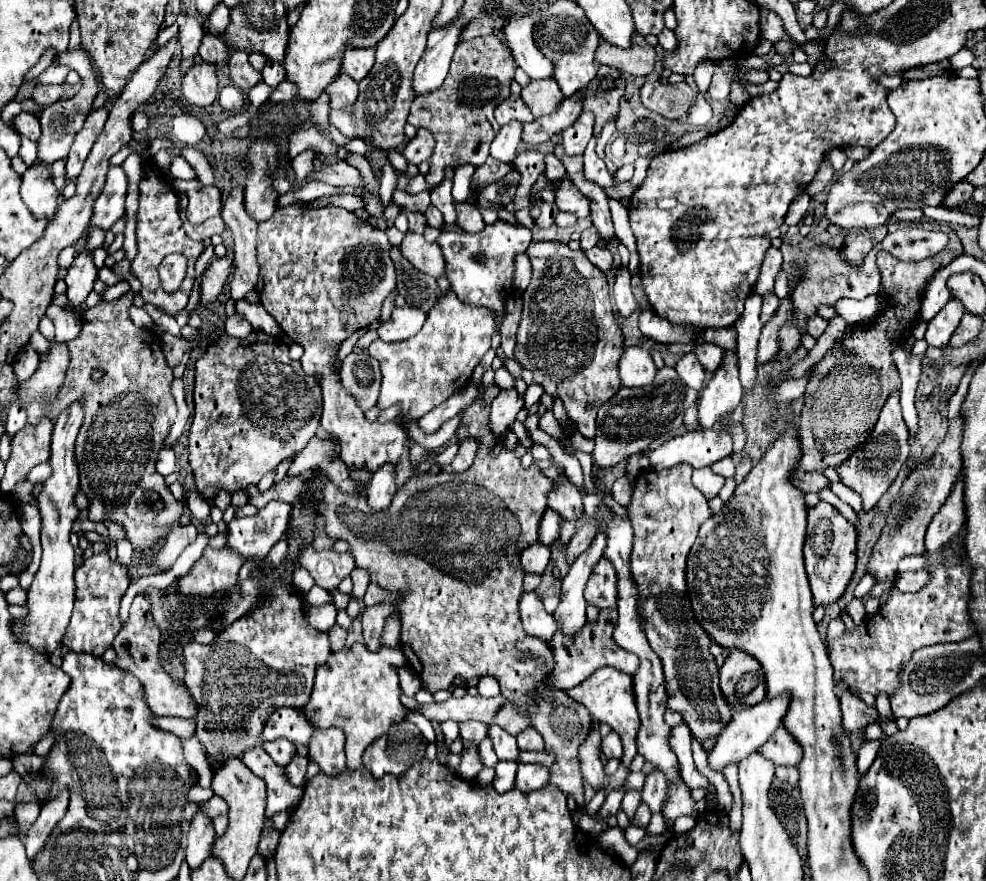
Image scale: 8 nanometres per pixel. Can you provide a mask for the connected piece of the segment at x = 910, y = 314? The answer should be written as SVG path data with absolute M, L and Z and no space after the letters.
M949 232L949 246L935 258L917 264L897 260L887 252L879 252L877 265L881 272L881 286L885 308L867 324L857 324L851 332L845 332L843 342L835 344L819 364L811 366L807 390L803 394L805 404L799 416L799 442L801 460L799 468L805 472L837 466L851 456L851 450L867 440L879 412L893 392L899 392L901 380L897 366L891 358L891 350L903 346L913 328L919 324L919 310L923 290L933 274L947 266L963 252L963 246L955 232Z

